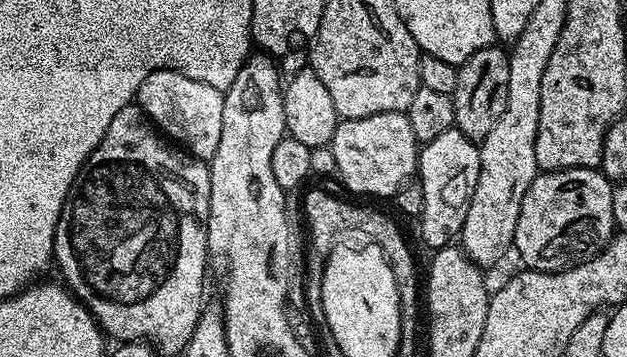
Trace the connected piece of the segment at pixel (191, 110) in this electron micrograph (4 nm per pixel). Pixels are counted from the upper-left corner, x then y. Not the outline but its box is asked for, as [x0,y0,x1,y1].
[135,71,224,161]

